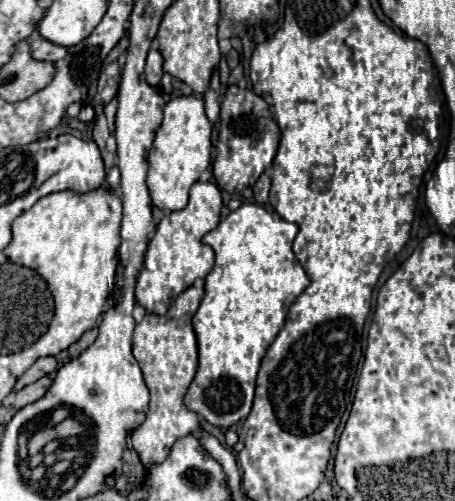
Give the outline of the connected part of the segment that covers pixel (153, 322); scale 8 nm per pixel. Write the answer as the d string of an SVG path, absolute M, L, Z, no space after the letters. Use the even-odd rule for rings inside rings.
M196 281L176 297L166 315L146 313L146 317L140 323L136 323L132 337L132 353L142 369L146 387L150 389L150 409L146 413L144 423L138 425L128 435L128 441L130 447L140 455L140 461L144 465L162 463L178 437L190 435L200 427L198 415L186 409L182 399L198 367L198 343L192 327L192 317L202 297L204 297L204 281Z

